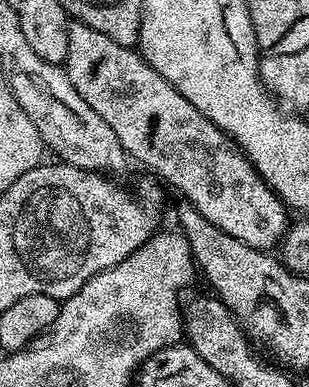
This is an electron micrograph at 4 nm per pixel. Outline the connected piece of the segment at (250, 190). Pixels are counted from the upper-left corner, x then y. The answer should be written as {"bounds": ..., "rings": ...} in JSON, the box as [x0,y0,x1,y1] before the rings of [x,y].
{"bounds":[68,21,290,251],"rings":[[[72,21],[68,27],[68,78],[74,83],[74,91],[106,119],[110,131],[118,135],[125,153],[133,162],[145,165],[152,173],[157,173],[168,185],[173,185],[184,196],[183,200],[192,205],[214,226],[221,228],[227,235],[240,239],[249,247],[272,251],[284,240],[290,224],[290,210],[280,196],[258,175],[255,165],[248,160],[243,149],[223,133],[219,127],[190,99],[186,99],[154,67],[150,67],[135,48],[114,43],[110,35],[94,31],[81,21]]]}

